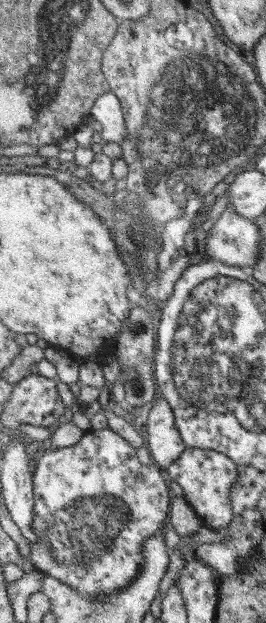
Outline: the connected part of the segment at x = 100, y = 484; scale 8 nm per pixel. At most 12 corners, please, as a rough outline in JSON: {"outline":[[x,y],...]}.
{"outline":[[113,430],[33,470],[33,563],[81,595],[131,585],[166,472]]}

